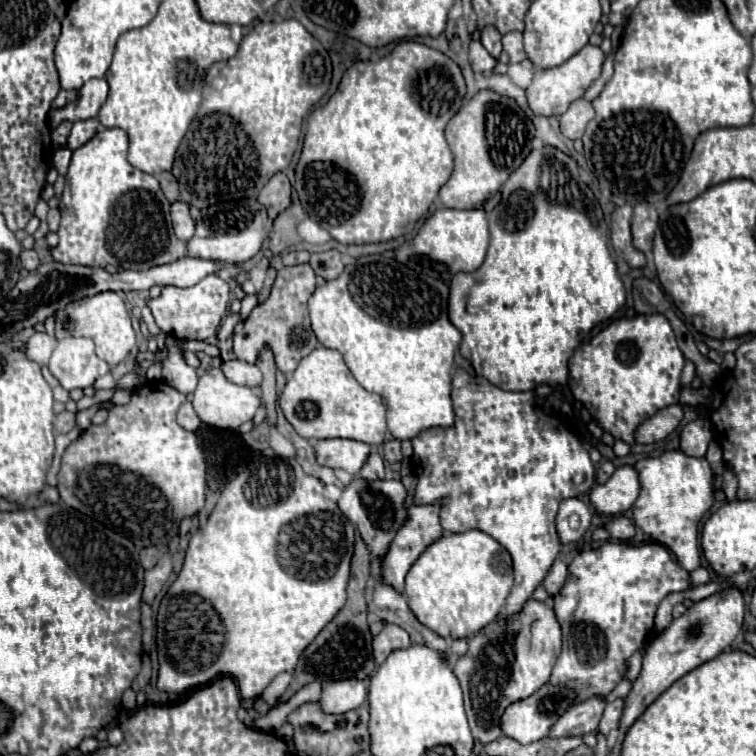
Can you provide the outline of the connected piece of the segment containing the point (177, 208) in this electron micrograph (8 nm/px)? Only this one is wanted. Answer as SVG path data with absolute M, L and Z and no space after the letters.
M174 202L172 204L172 224L176 230L176 236L184 242L188 242L194 236L194 220L188 212L188 204L186 202Z

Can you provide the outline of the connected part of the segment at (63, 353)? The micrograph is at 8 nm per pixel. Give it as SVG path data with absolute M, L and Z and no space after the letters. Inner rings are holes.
M90 338L60 340L48 368L66 390L88 388L96 378L110 372L110 366L96 356L94 342Z

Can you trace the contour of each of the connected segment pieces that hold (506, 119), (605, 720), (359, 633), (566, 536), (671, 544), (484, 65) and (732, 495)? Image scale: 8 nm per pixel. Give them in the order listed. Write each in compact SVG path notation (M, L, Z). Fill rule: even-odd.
M480 90L464 104L446 126L446 140L454 154L454 172L440 188L440 200L446 208L480 208L508 180L510 172L520 168L532 150L536 130L516 100L494 90Z
M614 700L610 704L606 704L604 708L604 714L602 714L602 720L600 720L600 734L608 736L616 726L618 726L618 720L620 720L620 714L622 714L622 708L624 708L624 700Z
M356 540L356 550L352 556L352 576L350 576L350 584L348 584L348 602L346 606L334 616L334 620L316 636L316 640L302 652L296 672L294 672L294 680L290 682L286 694L282 696L282 700L288 700L290 696L294 696L302 686L310 684L310 682L320 682L326 684L330 680L348 680L348 678L358 678L358 680L366 680L372 670L374 670L374 654L372 654L372 634L368 630L368 620L366 620L366 586L368 586L368 578L370 578L370 550L366 548L366 544L360 540Z
M578 498L562 500L556 516L556 530L558 530L560 542L562 544L578 542L588 530L590 520L592 520L592 508L586 502Z
M676 449L644 458L634 468L640 480L640 494L632 508L636 526L670 548L684 570L692 572L700 568L698 522L714 504L714 474L708 460L686 456Z
M472 40L468 46L468 58L472 64L474 72L492 72L496 66L496 58L490 56L490 52L486 52L486 48L482 46L480 40Z
M724 470L722 478L724 478L724 492L726 492L728 500L736 500L736 490L738 490L736 474L732 470Z

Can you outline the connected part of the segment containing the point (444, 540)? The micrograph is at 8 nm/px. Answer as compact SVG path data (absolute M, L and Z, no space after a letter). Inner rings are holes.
M480 530L444 534L412 564L404 594L414 616L442 638L470 638L494 622L512 588L512 560L504 546Z

